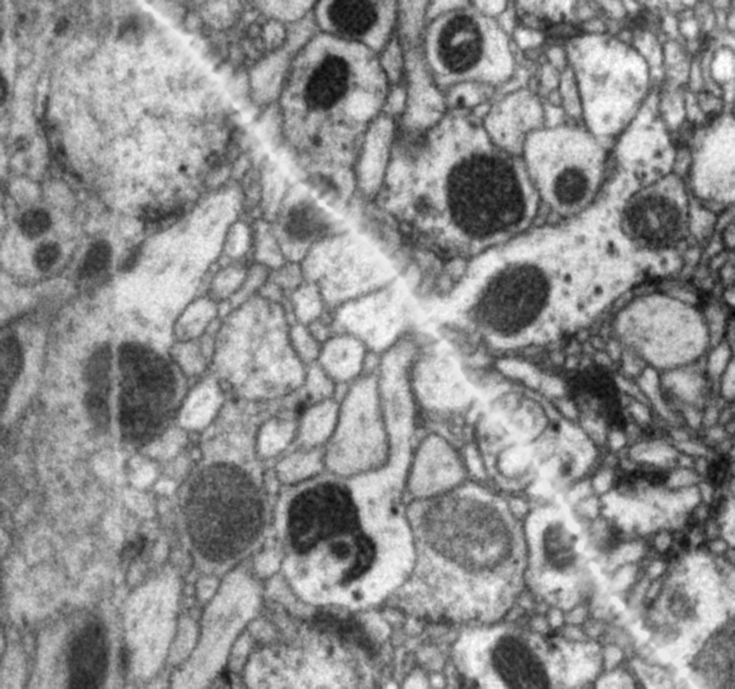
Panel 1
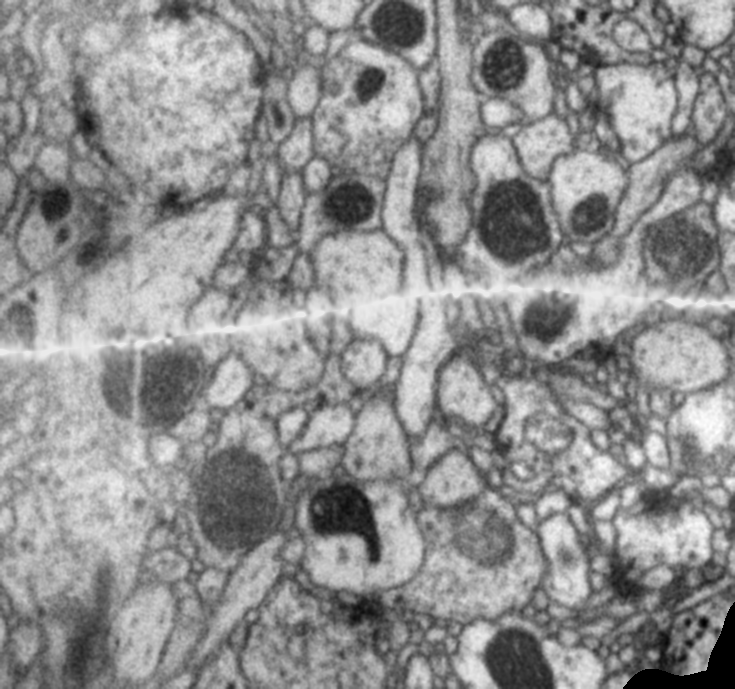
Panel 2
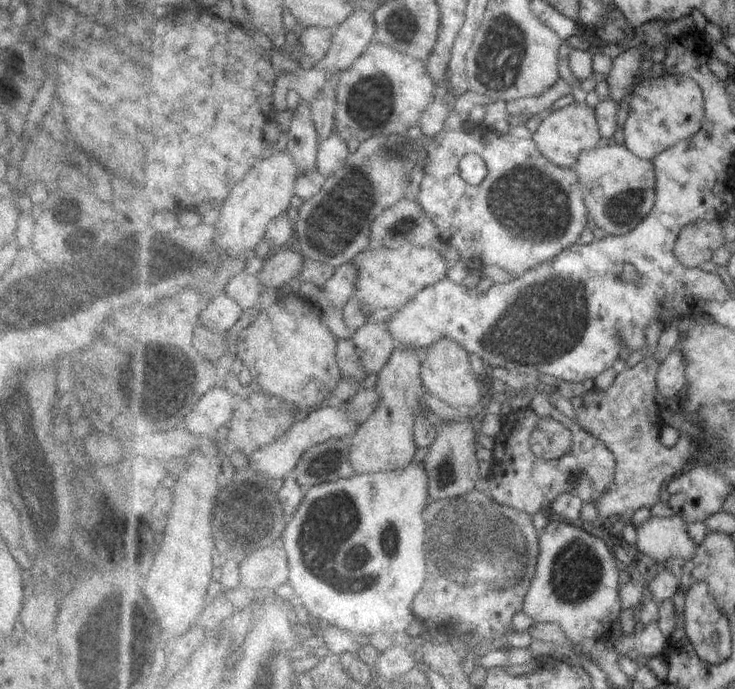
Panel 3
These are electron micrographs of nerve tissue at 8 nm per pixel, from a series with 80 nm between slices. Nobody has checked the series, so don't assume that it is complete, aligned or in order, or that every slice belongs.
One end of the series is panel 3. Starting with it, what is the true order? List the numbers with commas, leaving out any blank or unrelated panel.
3, 1, 2

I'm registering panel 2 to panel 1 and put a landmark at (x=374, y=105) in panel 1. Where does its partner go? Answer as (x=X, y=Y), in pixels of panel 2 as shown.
(x=410, y=115)

